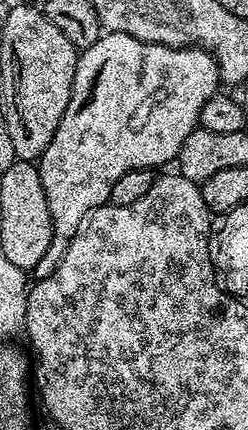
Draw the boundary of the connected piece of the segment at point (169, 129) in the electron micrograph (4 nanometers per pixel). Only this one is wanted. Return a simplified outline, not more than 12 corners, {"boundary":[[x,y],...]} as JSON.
{"boundary":[[106,32],[36,162],[56,272],[136,168],[177,159],[214,55]]}

